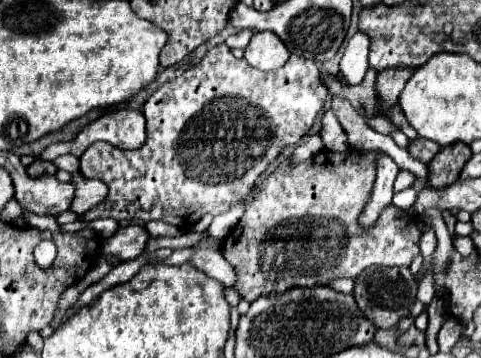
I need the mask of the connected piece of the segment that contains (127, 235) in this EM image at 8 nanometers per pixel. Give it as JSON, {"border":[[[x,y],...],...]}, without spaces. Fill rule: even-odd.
{"border":[[[126,225],[120,227],[110,239],[102,241],[102,253],[114,255],[120,261],[136,259],[144,253],[146,245],[150,241],[150,233],[142,225]]]}

